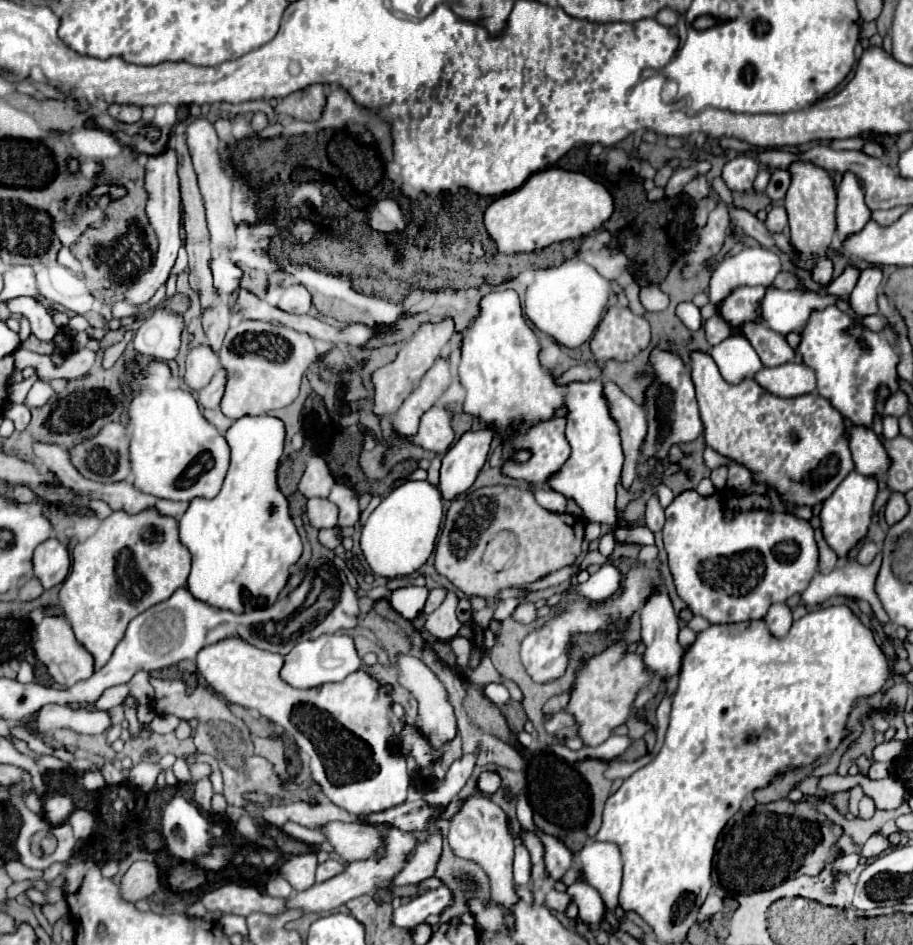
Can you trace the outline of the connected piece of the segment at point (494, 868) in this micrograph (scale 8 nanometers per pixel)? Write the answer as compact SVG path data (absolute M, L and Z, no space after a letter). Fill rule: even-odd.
M472 794L468 796L460 810L450 818L450 830L448 830L448 844L454 850L456 856L478 862L482 870L490 878L490 898L494 904L512 908L518 904L518 892L512 878L512 862L514 862L514 838L508 832L508 820L506 812L492 802L486 794Z

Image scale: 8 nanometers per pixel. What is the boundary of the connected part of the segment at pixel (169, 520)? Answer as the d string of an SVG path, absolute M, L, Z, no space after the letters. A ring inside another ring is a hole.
M124 510L112 512L108 518L100 522L100 528L94 536L84 542L78 542L72 550L72 570L60 588L60 606L72 630L82 646L86 646L96 660L96 670L102 668L116 644L122 640L126 632L126 624L148 610L150 606L168 600L174 590L186 586L186 578L190 574L190 552L178 538L178 522L172 516L162 516L158 510L142 510L138 514L128 514Z

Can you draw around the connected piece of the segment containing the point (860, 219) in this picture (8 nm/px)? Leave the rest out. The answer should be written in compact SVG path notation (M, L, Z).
M846 172L838 186L838 212L836 226L838 236L850 236L850 232L858 232L870 220L870 210L864 204L864 192L856 174Z

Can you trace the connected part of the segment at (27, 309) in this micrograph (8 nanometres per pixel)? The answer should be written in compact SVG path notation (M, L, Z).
M14 298L14 300L8 300L6 304L14 314L28 318L32 334L38 340L50 342L58 334L58 328L54 326L52 316L46 312L46 308L38 300L34 300L34 298Z

